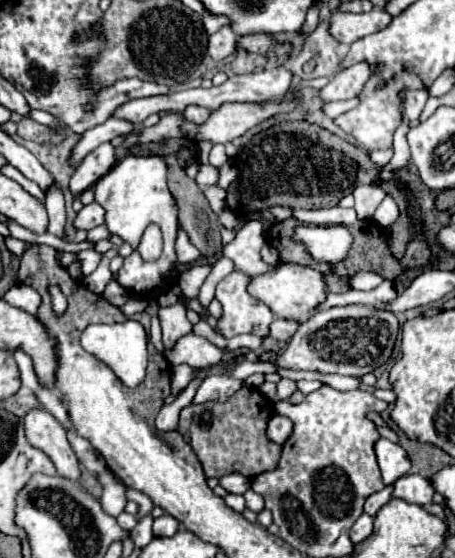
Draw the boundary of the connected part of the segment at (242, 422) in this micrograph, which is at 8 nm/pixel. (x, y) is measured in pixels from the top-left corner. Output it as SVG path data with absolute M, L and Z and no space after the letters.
M241 387L225 403L203 403L189 405L181 411L179 433L191 445L199 457L207 477L223 477L229 473L241 473L245 477L255 477L265 471L273 471L279 465L281 445L265 437L265 427L273 415L273 401L267 401L257 389Z

